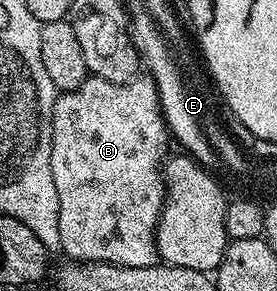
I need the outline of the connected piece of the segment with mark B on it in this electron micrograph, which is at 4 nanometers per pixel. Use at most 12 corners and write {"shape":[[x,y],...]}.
{"shape":[[152,77],[58,94],[61,251],[158,266]]}

